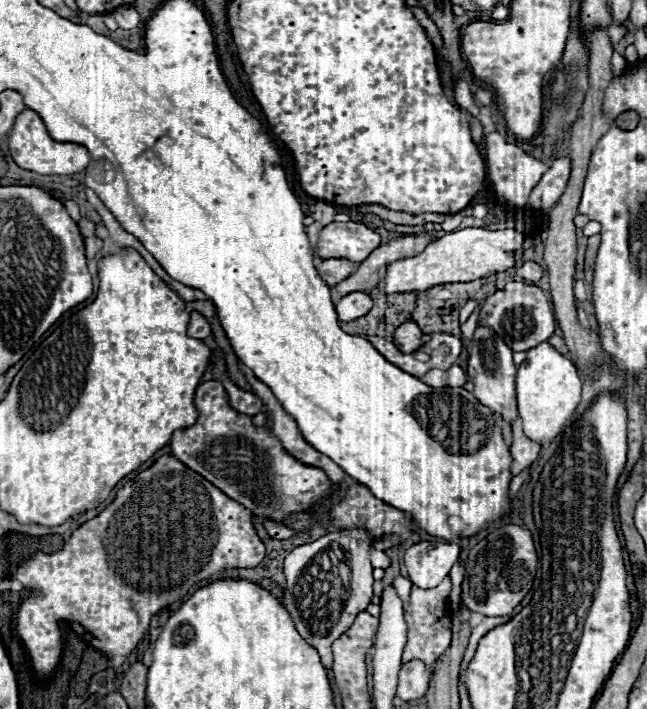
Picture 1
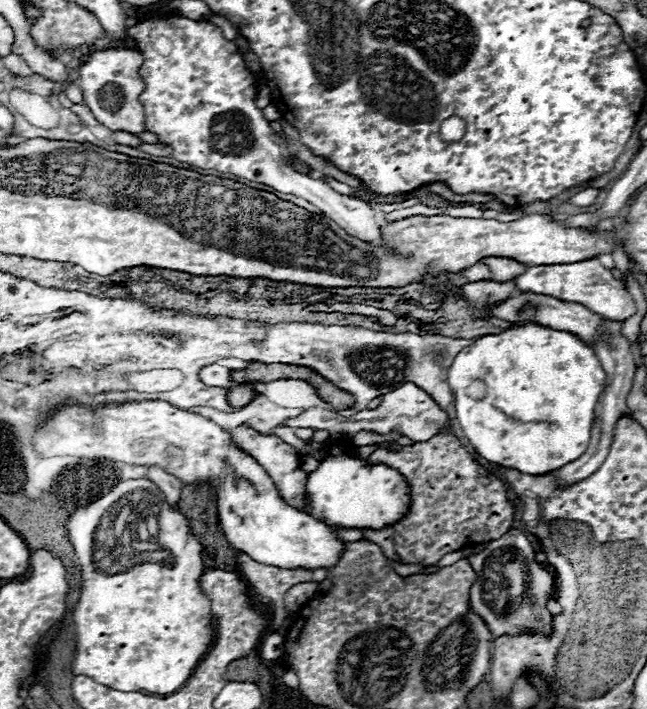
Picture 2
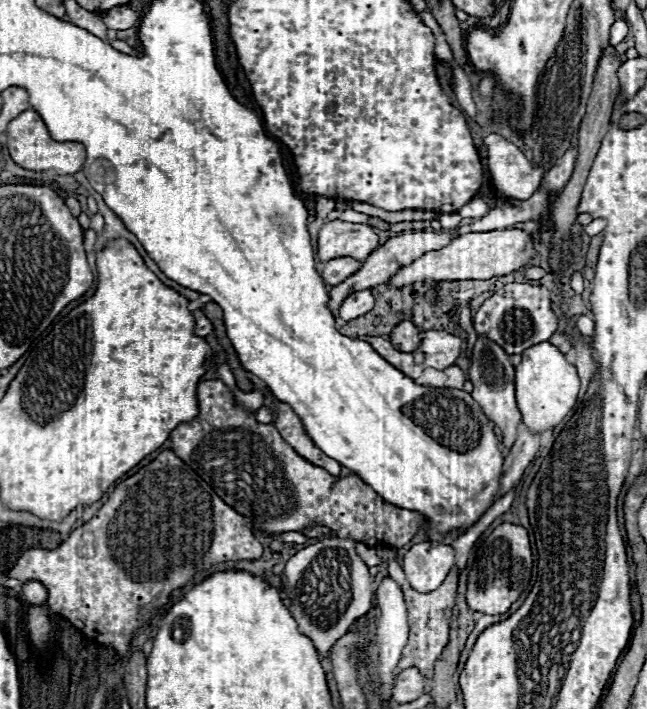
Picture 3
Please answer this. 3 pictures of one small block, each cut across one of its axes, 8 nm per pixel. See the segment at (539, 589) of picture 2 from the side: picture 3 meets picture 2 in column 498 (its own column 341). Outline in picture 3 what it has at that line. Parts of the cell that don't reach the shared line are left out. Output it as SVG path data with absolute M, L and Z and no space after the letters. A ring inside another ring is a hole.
M326 538L298 550L286 562L286 580L288 608L298 622L298 630L314 642L320 656L328 656L332 644L372 608L370 572L356 554L356 540L352 538Z

